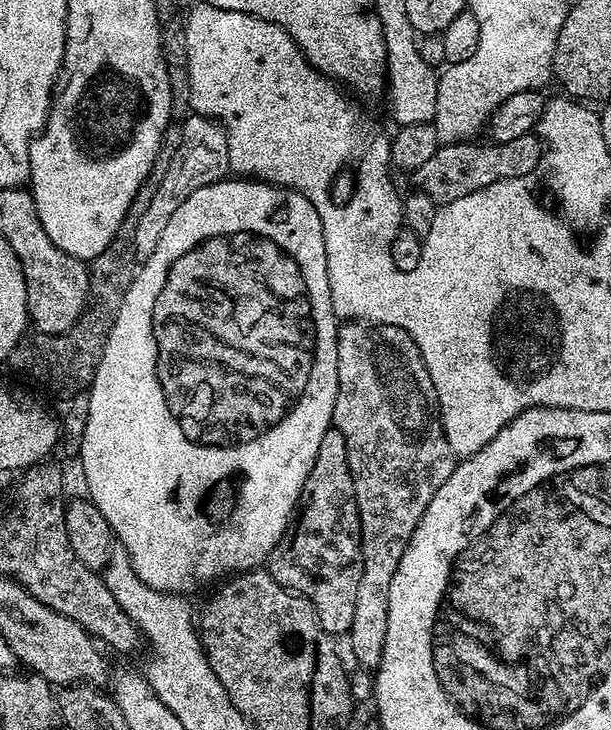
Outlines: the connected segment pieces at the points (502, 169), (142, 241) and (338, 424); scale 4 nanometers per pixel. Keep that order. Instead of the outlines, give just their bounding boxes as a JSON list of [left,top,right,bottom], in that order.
[[411,134,542,205],[130,115,229,258],[332,322,458,670]]

